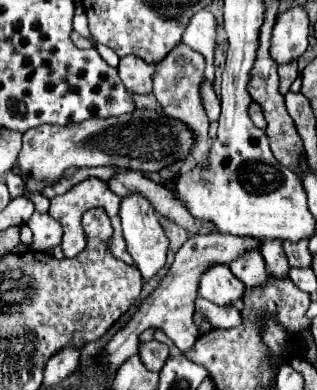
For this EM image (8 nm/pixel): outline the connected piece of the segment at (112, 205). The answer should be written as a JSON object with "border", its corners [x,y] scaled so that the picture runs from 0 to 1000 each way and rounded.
{"border":[[[278,456],[240,477],[227,477],[208,497],[189,497],[177,508],[158,513],[158,538],[151,549],[183,564],[196,574],[196,590],[202,590],[202,605],[196,605],[196,641],[202,641],[202,656],[208,662],[233,662],[240,651],[252,651],[271,626],[278,626],[278,605],[265,605],[265,585],[259,585],[259,549],[278,538],[278,533],[303,533],[303,528],[322,528],[347,564],[353,564],[353,585],[360,585],[360,600],[353,600],[353,615],[347,615],[347,636],[366,641],[366,662],[397,672],[397,677],[416,677],[416,656],[397,646],[397,631],[391,631],[391,610],[385,610],[385,590],[379,590],[379,554],[372,554],[372,533],[379,533],[379,503],[366,503],[347,482],[341,482],[341,467],[315,462],[315,456]]]}

